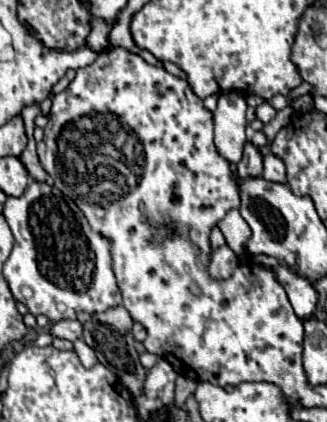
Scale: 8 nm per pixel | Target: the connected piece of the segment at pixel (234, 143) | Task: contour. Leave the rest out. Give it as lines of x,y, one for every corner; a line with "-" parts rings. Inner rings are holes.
223,91
213,113
215,147
219,155
225,157
229,163
239,163
243,155
243,143
247,141
245,109
245,97
239,91

